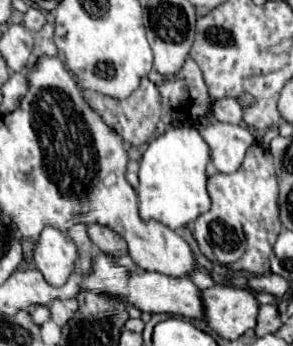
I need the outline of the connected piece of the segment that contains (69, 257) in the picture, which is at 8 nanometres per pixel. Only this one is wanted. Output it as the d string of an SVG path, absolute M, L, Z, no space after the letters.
M45 227L35 245L35 265L51 285L63 285L75 269L77 247L67 233Z

